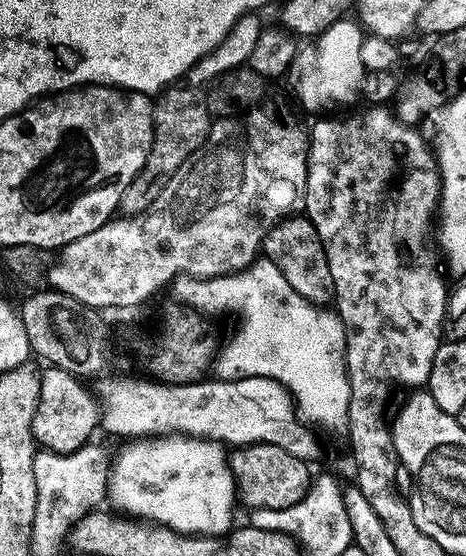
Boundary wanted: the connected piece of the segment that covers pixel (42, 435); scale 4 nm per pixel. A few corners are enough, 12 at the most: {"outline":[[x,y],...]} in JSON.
{"outline":[[43,369],[32,419],[37,445],[71,454],[100,426],[95,395]]}

